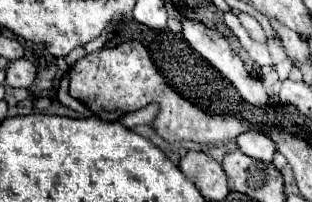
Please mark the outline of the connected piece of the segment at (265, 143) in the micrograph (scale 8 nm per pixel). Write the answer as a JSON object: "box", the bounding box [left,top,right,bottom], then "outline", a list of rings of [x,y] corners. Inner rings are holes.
{"box":[236,132,276,162],"outline":[[[244,132],[236,138],[236,144],[246,156],[252,156],[264,162],[272,162],[274,152],[276,152],[274,142],[262,132]]]}

